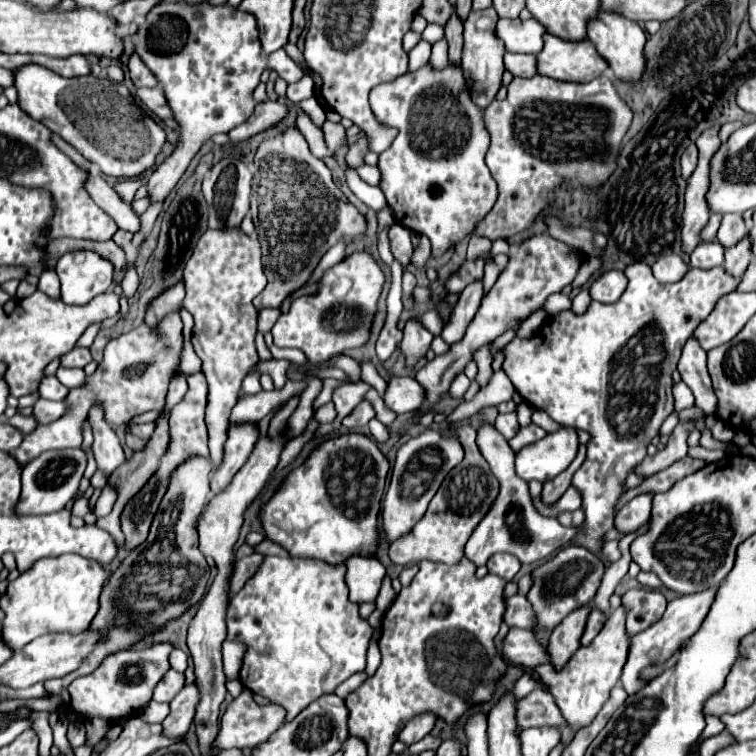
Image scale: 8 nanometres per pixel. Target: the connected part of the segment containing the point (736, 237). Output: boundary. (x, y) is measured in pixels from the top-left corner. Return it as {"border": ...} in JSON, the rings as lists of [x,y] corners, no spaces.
{"border":[[[737,213],[723,215],[723,221],[721,221],[721,227],[717,233],[717,241],[723,247],[729,249],[731,245],[737,245],[737,241],[741,241],[745,235],[747,235],[747,227],[745,227],[741,215],[737,215]]]}

